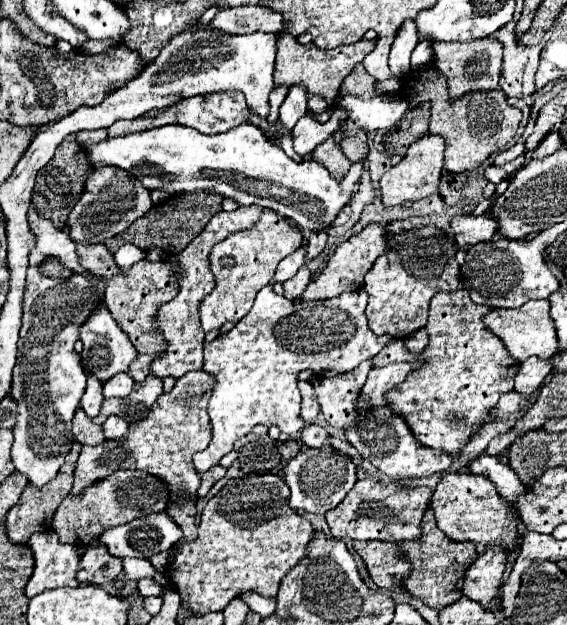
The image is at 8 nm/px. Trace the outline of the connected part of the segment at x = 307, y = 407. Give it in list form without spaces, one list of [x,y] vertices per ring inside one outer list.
[[[300,382],[298,388],[302,392],[302,416],[310,424],[310,422],[316,420],[316,416],[320,412],[320,404],[316,400],[316,392],[314,392],[314,388],[312,388],[310,382]]]

